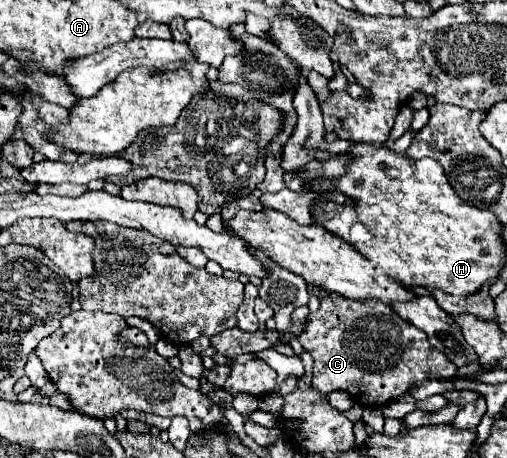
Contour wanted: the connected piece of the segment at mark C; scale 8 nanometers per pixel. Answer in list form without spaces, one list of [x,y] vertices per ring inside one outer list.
[[[330,293],[322,299],[320,309],[316,313],[310,313],[306,321],[306,331],[298,337],[302,347],[310,351],[314,357],[314,377],[312,385],[322,391],[324,395],[342,389],[352,395],[352,399],[364,407],[380,407],[388,403],[390,399],[396,399],[400,395],[406,395],[408,389],[422,379],[428,377],[430,369],[441,369],[437,374],[438,379],[451,379],[457,373],[457,367],[446,359],[444,353],[430,347],[426,333],[418,331],[412,323],[406,323],[390,305],[368,299],[368,301],[350,301],[342,295]]]

